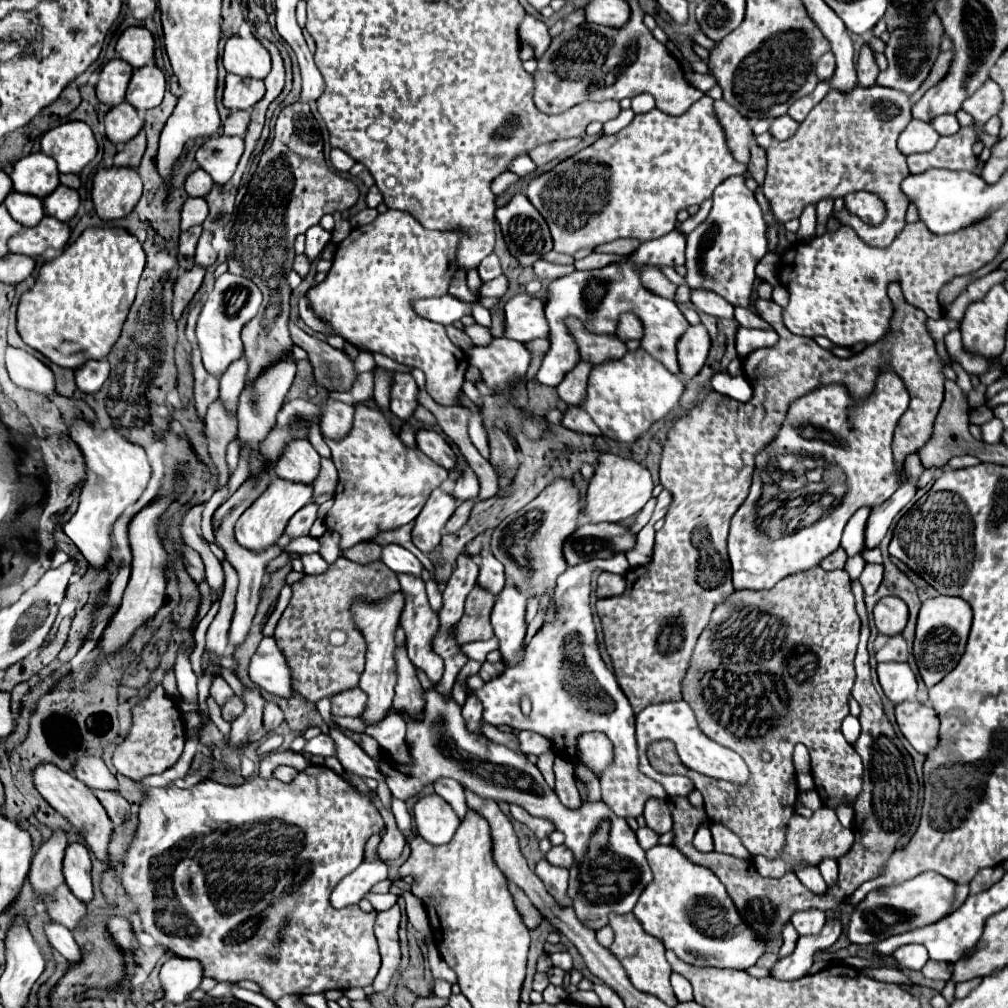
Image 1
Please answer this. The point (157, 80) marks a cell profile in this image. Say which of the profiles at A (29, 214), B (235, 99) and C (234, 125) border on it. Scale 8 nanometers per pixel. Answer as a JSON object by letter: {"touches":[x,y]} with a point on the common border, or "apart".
{"A":"apart","B":"apart","C":"apart"}

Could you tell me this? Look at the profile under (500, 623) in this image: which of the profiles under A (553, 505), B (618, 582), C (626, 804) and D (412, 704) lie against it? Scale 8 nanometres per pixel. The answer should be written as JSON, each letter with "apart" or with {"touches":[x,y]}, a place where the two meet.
{"A":{"touches":[517,589]},"B":"apart","C":{"touches":[522,659]},"D":"apart"}

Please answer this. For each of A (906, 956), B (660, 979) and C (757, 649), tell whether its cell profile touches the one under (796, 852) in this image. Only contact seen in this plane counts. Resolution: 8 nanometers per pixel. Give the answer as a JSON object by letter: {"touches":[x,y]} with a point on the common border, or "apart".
{"A":"apart","B":"apart","C":{"touches":[784,845]}}

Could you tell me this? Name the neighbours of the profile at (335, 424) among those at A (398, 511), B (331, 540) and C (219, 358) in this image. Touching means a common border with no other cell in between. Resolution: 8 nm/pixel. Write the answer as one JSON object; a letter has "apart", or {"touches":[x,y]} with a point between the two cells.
{"A":{"touches":[347,430]},"B":"apart","C":"apart"}

